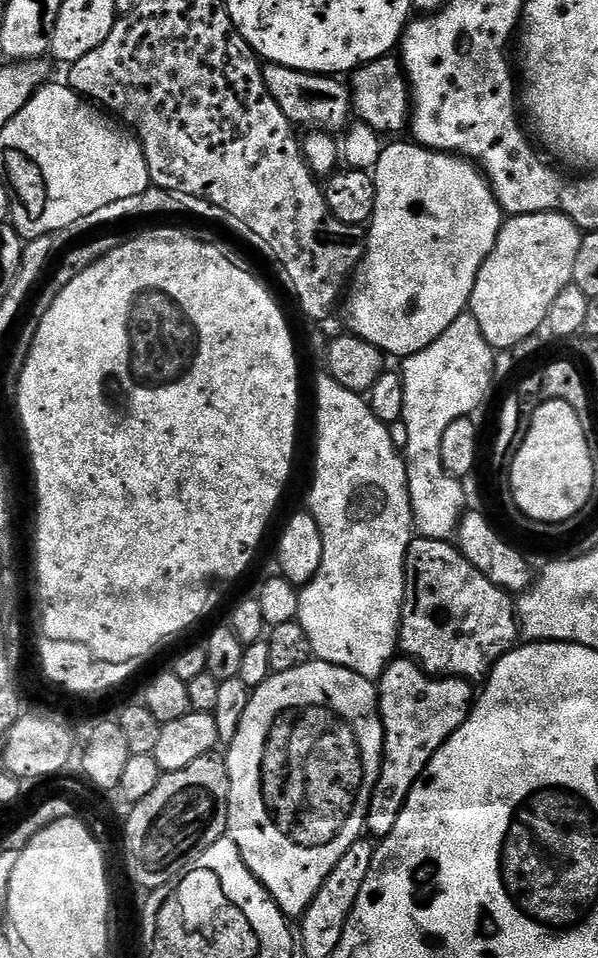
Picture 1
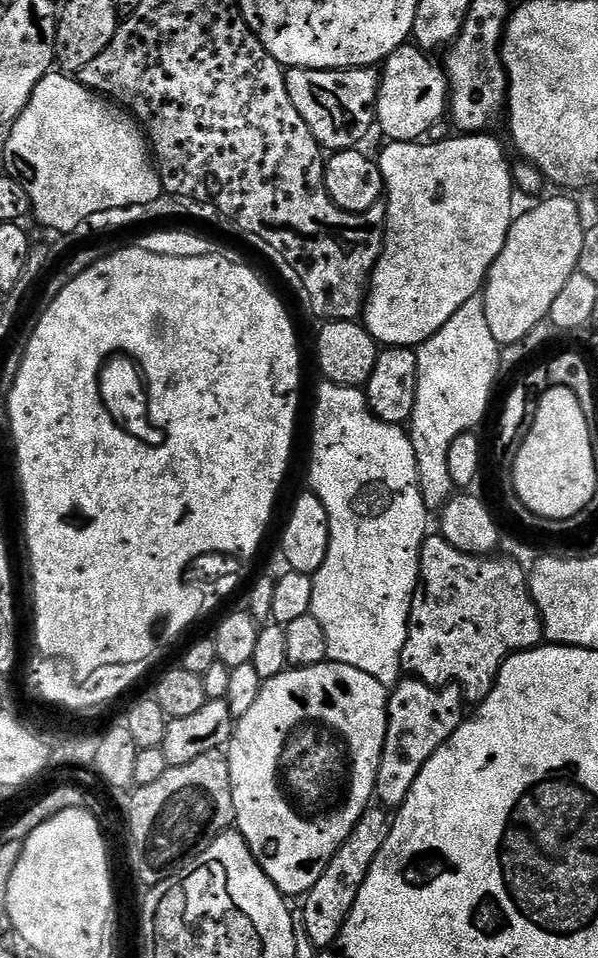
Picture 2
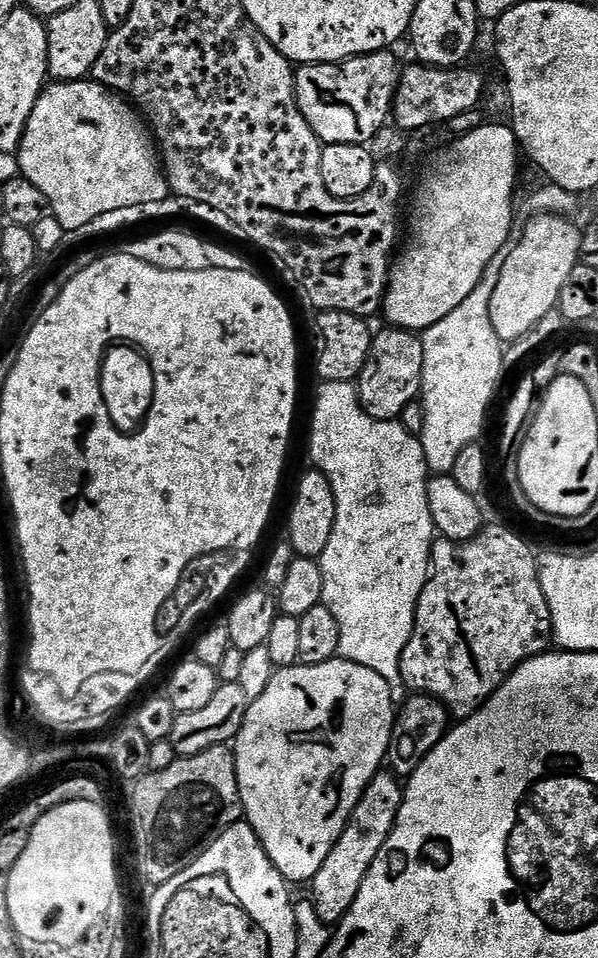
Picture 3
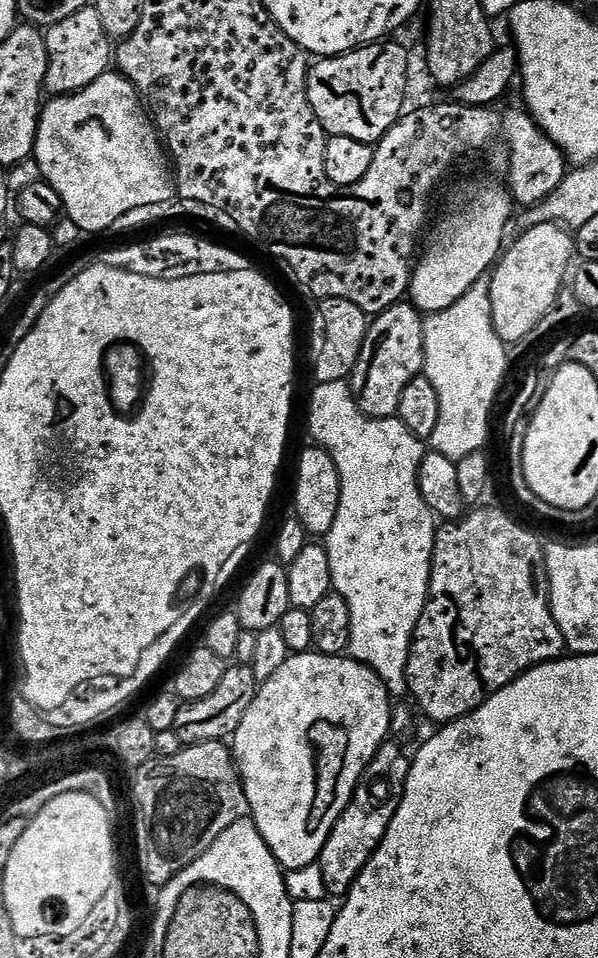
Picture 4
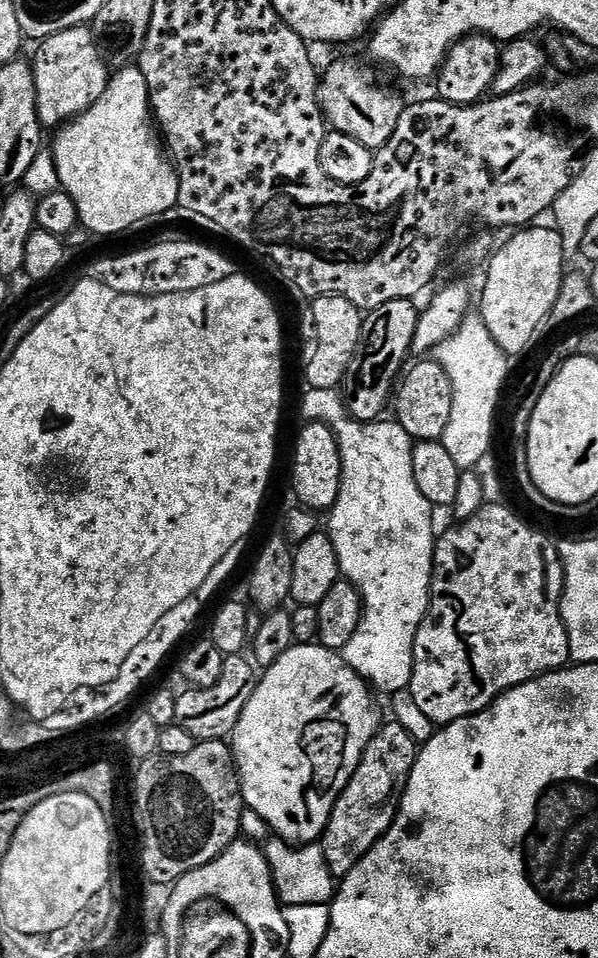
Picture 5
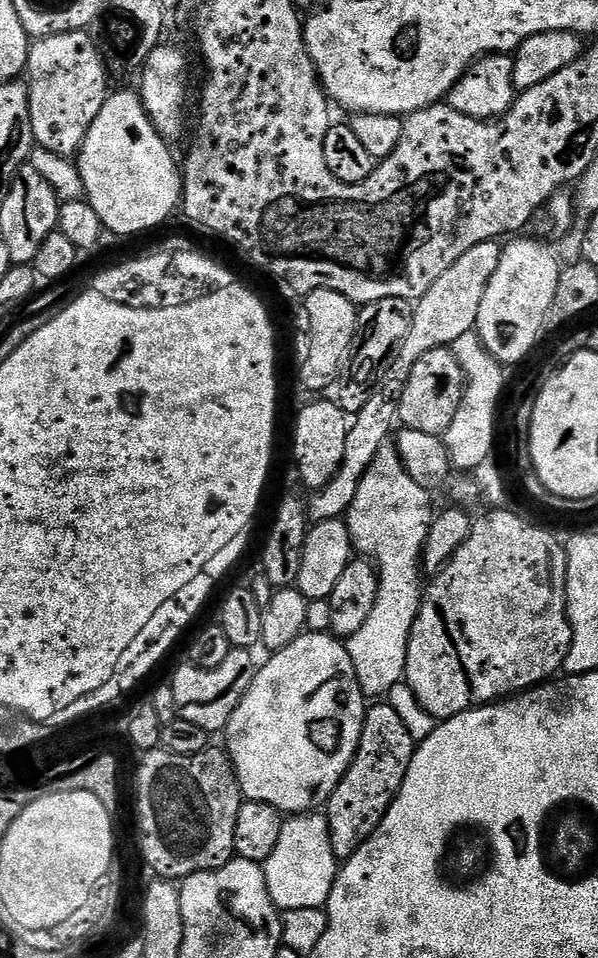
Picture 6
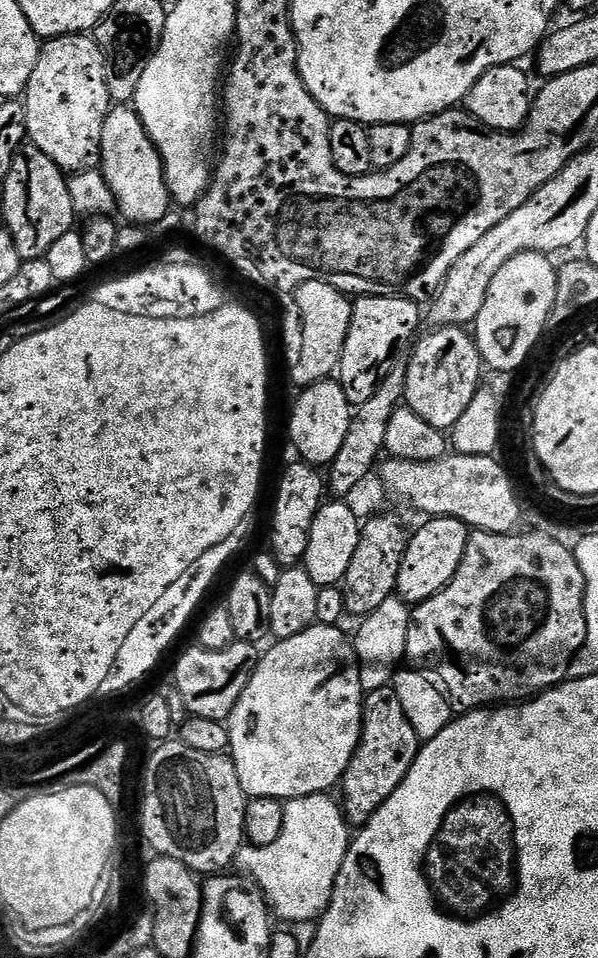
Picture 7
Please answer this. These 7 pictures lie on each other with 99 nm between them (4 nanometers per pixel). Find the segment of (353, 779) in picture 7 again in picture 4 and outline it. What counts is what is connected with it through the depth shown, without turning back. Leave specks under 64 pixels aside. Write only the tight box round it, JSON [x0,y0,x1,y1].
[318,742,412,898]

